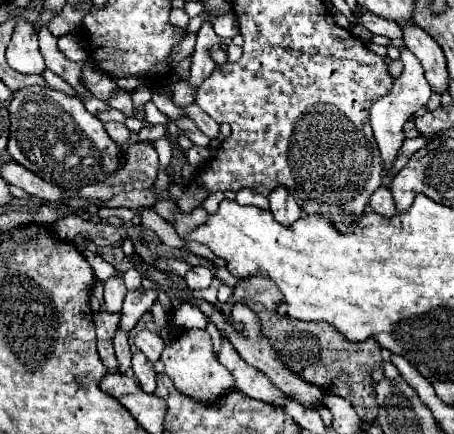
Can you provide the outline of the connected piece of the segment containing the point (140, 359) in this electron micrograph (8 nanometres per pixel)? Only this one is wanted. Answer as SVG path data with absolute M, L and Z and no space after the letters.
M132 346L132 368L134 368L136 378L138 378L140 386L144 388L144 392L154 392L154 388L156 388L154 364L136 346Z

